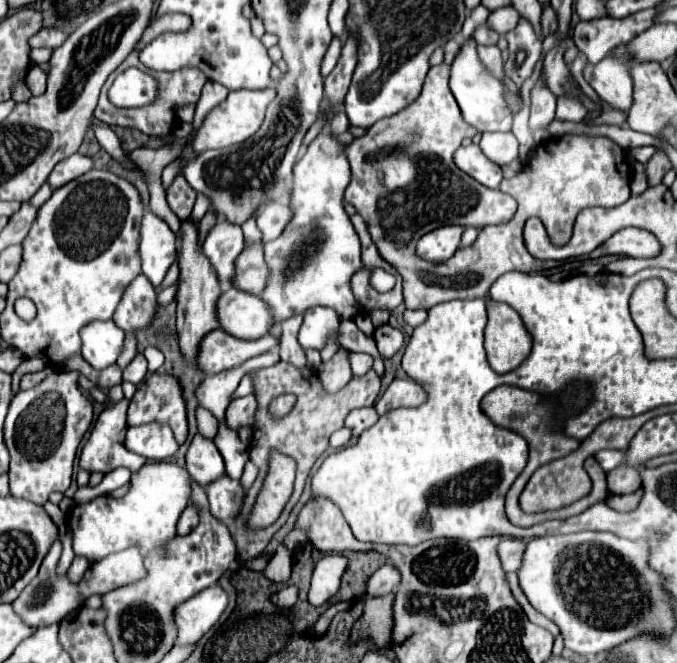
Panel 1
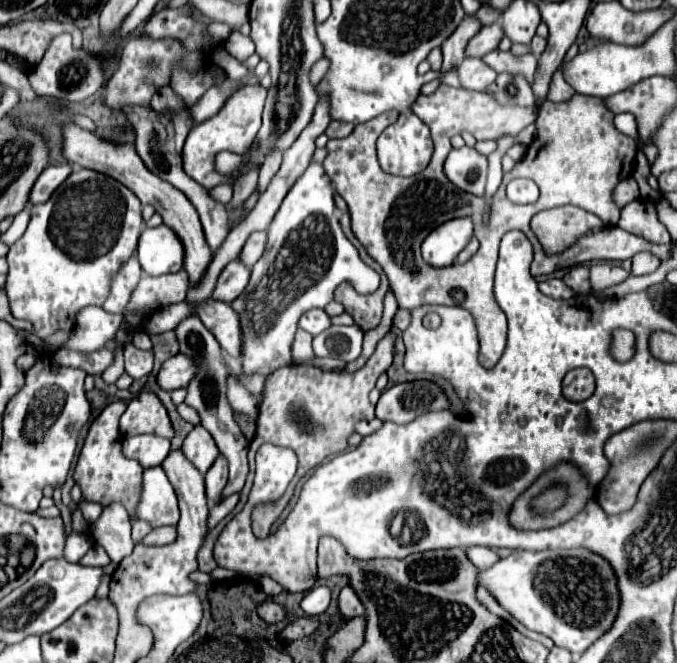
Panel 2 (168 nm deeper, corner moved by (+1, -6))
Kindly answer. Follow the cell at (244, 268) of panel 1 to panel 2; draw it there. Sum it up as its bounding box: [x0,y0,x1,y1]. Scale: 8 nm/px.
[212,258,250,302]

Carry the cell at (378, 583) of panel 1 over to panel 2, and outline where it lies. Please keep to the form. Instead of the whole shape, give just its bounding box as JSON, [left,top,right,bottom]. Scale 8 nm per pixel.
[338,586,364,620]

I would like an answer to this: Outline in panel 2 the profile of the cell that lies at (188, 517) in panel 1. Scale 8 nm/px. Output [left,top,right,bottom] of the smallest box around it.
[142,526,178,546]

